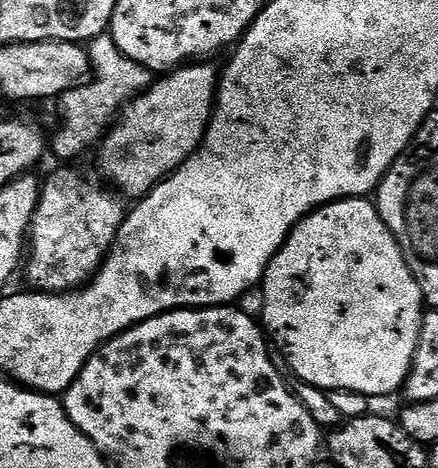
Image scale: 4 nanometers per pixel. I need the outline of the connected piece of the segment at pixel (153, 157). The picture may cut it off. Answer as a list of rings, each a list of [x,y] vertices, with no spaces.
[[[184,64],[152,81],[151,87],[123,107],[113,125],[103,135],[97,146],[99,170],[112,182],[110,185],[120,195],[128,199],[131,197],[131,200],[142,198],[157,183],[178,170],[181,164],[185,164],[185,160],[189,160],[189,156],[203,143],[203,137],[207,135],[207,125],[211,122],[211,112],[215,108],[215,91],[220,80],[217,70],[207,65],[211,64]]]

